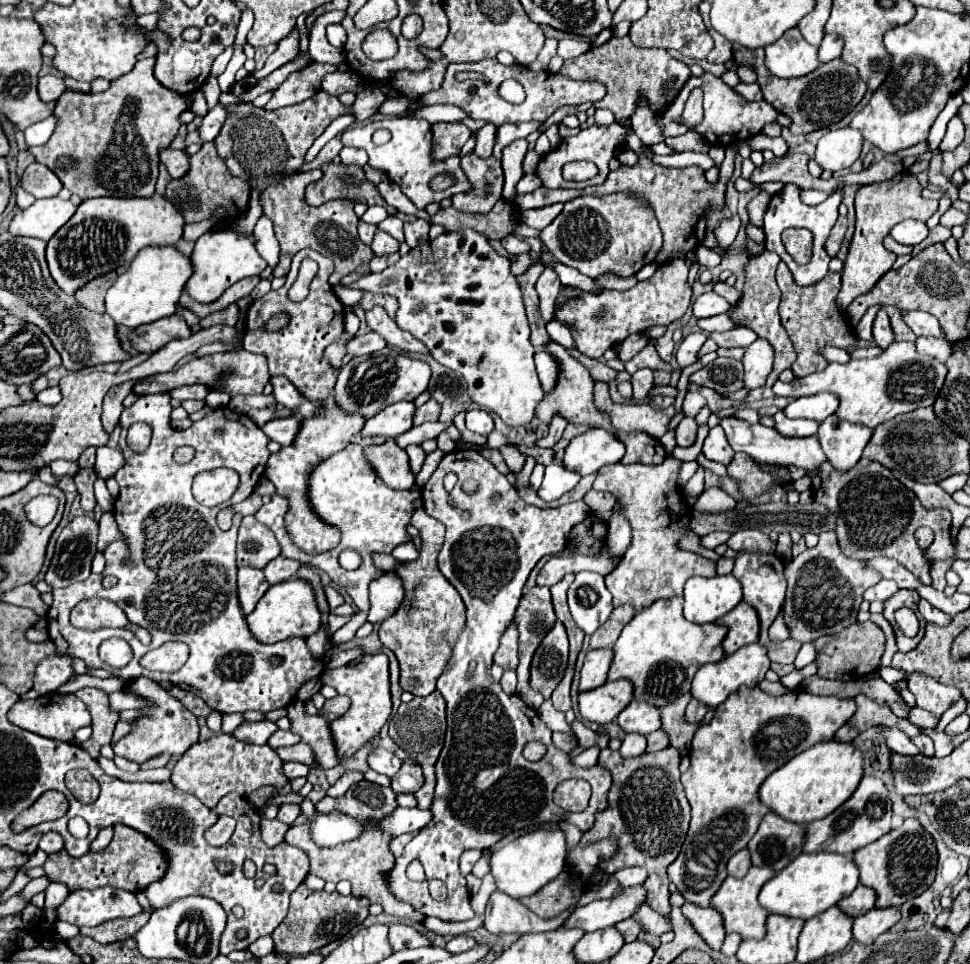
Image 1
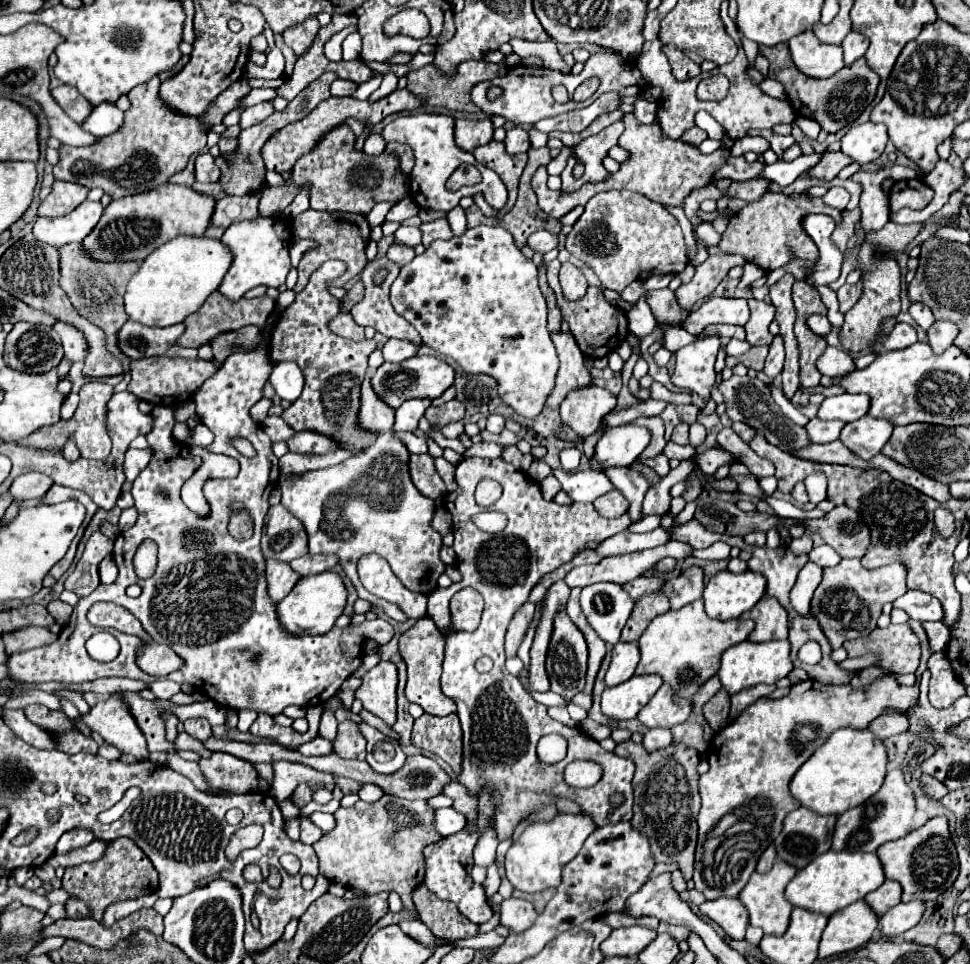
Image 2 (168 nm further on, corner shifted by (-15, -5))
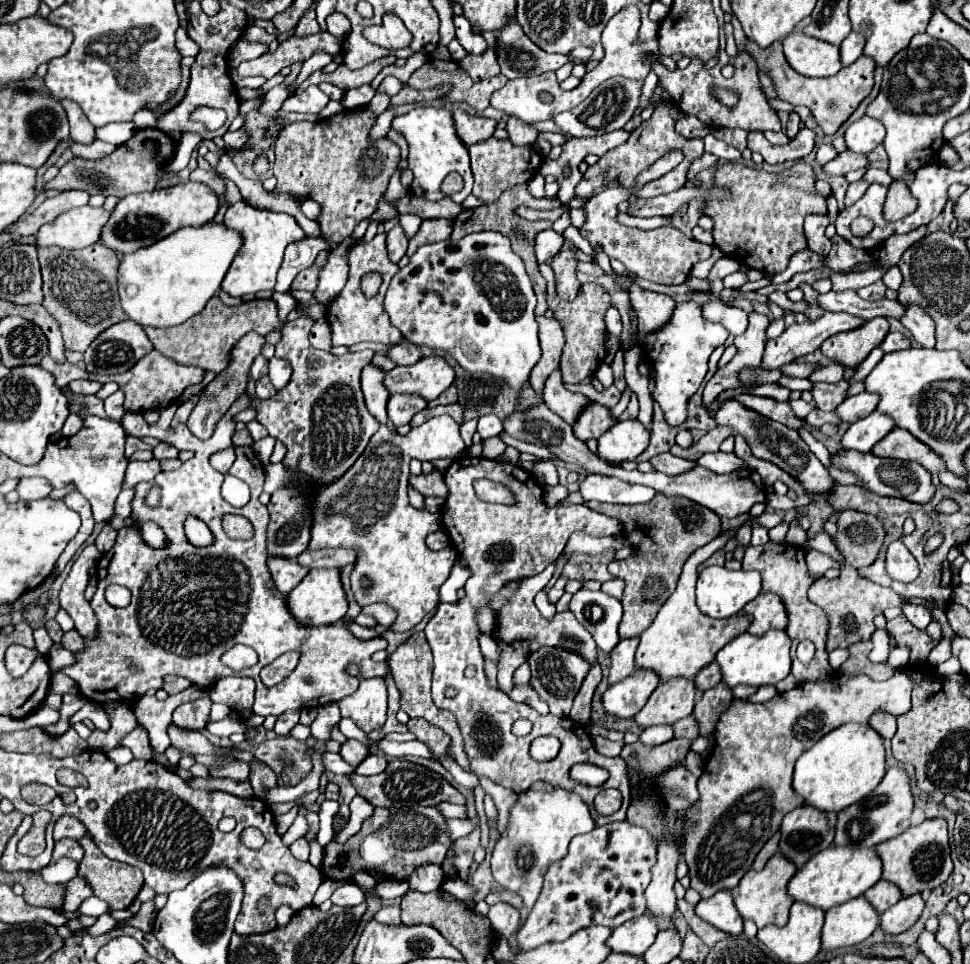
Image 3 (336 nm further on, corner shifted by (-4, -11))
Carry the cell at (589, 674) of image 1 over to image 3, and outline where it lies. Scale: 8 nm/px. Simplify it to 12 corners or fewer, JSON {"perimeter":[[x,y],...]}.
{"perimeter":[[639,637],[621,639],[611,651],[609,685],[635,671]]}

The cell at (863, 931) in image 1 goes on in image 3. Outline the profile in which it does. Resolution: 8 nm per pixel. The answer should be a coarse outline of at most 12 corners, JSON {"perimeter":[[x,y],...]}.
{"perimeter":[[921,893],[903,897],[881,915],[889,935],[907,931],[921,917]]}

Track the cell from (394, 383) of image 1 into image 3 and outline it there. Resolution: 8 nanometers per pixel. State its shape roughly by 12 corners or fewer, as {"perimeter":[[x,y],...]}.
{"perimeter":[[423,357],[385,377],[389,393],[439,397],[455,381],[443,357]]}

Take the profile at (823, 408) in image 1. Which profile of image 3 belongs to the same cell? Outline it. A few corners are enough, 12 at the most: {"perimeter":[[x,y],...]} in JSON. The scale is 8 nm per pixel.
{"perimeter":[[871,391],[847,397],[835,409],[843,423],[867,417],[877,409]]}

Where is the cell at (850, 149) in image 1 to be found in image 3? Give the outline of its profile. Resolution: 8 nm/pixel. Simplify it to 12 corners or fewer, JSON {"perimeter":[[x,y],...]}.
{"perimeter":[[869,115],[849,125],[847,147],[863,155],[885,139],[885,127]]}

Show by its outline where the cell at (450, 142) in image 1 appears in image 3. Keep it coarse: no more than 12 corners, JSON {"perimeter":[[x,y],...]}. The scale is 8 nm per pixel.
{"perimeter":[[453,111],[457,135],[469,147],[493,135],[497,121]]}

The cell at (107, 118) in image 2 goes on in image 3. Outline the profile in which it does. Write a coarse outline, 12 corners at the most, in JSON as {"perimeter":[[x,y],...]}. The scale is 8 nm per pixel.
{"perimeter":[[111,123],[97,129],[97,137],[123,145],[139,129],[133,123]]}

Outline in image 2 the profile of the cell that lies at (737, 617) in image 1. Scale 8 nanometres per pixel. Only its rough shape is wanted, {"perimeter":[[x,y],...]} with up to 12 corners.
{"perimeter":[[764,597],[740,619],[756,623],[752,643],[788,637],[788,613]]}

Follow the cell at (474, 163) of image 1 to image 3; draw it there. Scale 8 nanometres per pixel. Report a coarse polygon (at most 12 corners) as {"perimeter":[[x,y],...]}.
{"perimeter":[[509,139],[471,145],[473,195],[497,201],[543,161]]}

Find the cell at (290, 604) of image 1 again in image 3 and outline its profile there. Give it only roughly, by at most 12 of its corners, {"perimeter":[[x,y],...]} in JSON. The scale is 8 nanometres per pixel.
{"perimeter":[[311,569],[289,593],[305,625],[345,617],[341,569]]}

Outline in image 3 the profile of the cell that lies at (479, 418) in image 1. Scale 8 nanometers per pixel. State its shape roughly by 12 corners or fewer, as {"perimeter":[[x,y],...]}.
{"perimeter":[[485,415],[477,427],[483,439],[497,437],[503,431],[497,415]]}

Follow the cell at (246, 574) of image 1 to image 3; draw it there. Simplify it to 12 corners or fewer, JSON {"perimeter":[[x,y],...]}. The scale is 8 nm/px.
{"perimeter":[[271,557],[269,565],[277,589],[293,591],[309,573],[295,559]]}

